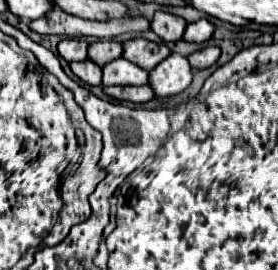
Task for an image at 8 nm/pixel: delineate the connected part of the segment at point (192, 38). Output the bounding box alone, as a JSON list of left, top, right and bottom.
[184,20,214,42]

